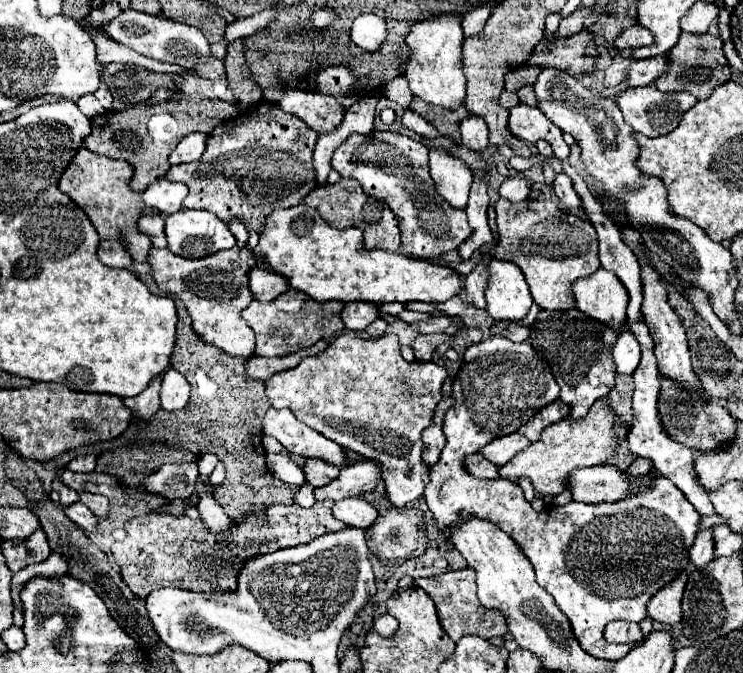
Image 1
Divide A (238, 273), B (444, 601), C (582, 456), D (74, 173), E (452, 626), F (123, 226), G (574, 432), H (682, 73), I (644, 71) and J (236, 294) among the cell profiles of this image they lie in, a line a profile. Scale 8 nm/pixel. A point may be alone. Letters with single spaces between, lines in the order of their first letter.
A J
B E
C G
D F
H
I

